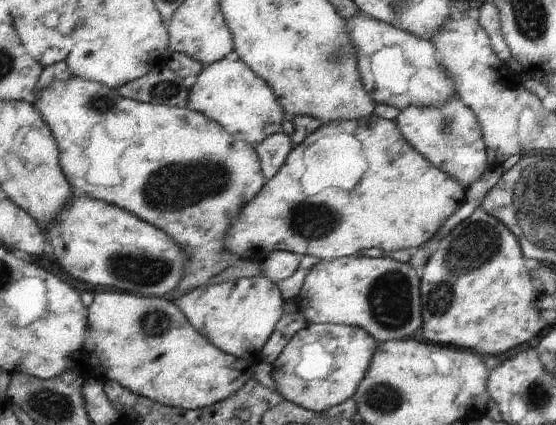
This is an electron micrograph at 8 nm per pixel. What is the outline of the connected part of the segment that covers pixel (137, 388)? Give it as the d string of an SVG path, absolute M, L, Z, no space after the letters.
M124 291L99 292L93 298L88 314L91 328L84 350L90 357L93 370L98 372L103 381L117 382L134 394L153 400L155 403L179 409L208 408L226 400L248 381L254 379L255 365L215 348L191 327L187 318L171 300Z

